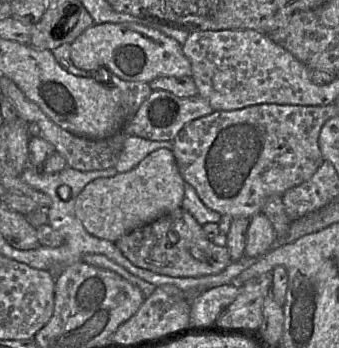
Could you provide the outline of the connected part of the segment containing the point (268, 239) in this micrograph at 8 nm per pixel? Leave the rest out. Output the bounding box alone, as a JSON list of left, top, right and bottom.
[244,212,277,258]

